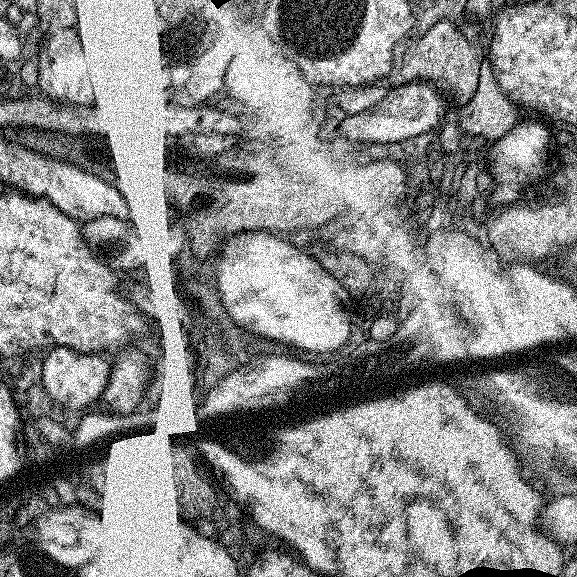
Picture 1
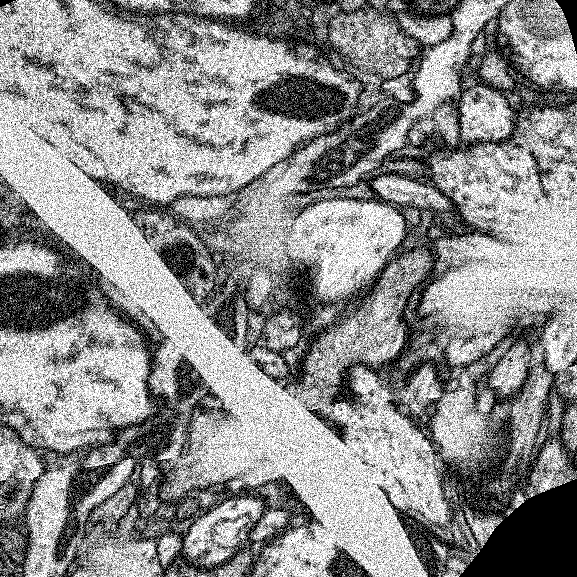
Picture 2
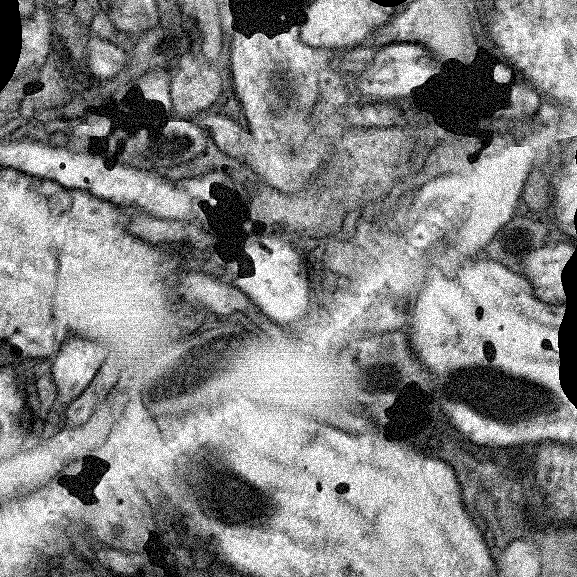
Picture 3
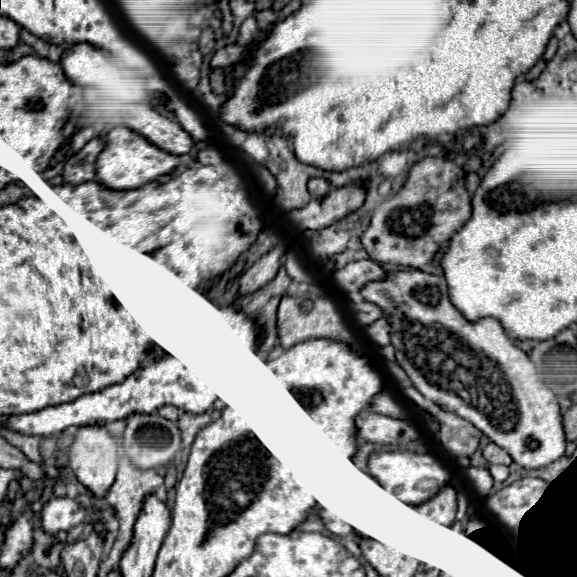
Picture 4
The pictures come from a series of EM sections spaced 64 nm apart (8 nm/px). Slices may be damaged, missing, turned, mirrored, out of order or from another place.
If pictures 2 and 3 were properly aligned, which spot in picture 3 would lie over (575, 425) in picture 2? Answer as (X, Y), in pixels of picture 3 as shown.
(100, 26)

